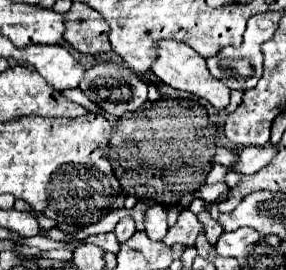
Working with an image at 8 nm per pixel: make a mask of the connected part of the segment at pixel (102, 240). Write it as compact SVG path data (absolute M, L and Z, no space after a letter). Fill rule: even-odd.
M114 233L90 235L90 237L86 237L86 239L84 239L84 243L94 243L94 245L98 245L100 249L104 249L104 251L112 251L112 253L116 253L116 251L120 249L120 245L118 245L118 241L116 241L116 235L114 235Z

